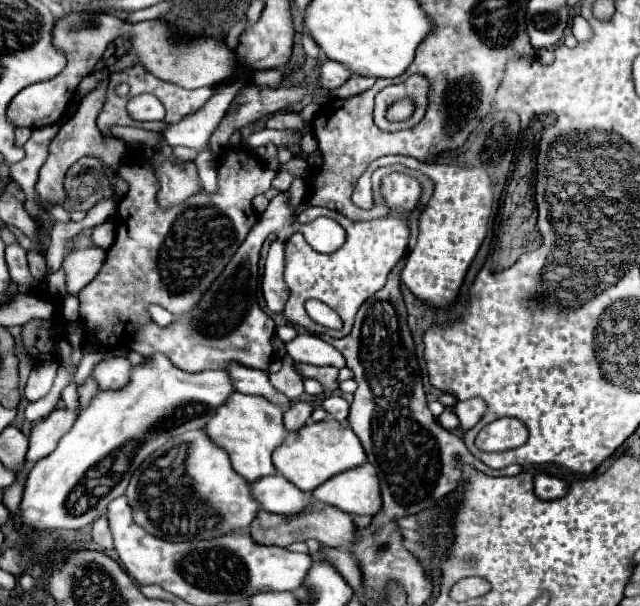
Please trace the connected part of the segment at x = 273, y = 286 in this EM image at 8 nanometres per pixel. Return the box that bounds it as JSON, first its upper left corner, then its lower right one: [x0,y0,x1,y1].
[262,239,289,314]

